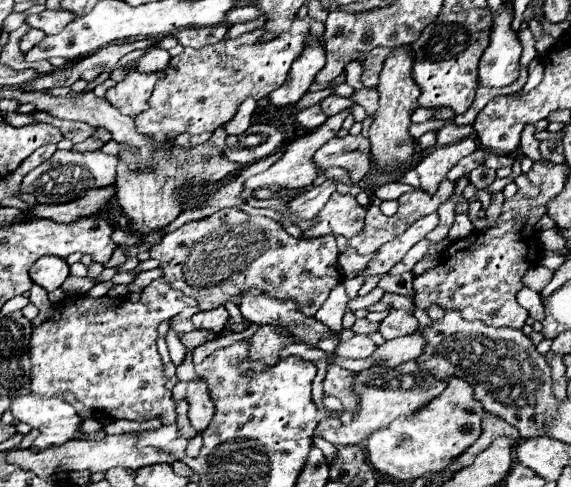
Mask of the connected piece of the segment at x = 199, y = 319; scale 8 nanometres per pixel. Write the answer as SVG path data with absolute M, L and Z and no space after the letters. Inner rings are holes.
M224 306L214 308L214 310L210 310L210 312L202 312L202 310L200 310L198 314L192 316L192 322L194 322L194 328L196 328L196 330L204 328L204 330L212 330L212 332L216 332L216 334L222 332L226 320L228 320L228 310L226 310Z

